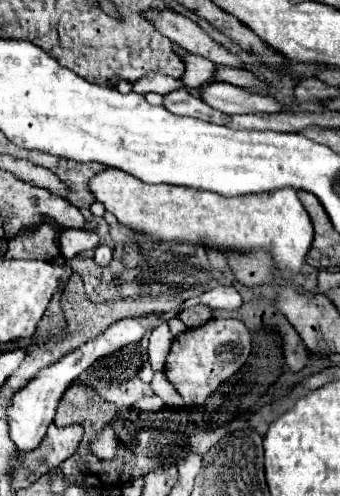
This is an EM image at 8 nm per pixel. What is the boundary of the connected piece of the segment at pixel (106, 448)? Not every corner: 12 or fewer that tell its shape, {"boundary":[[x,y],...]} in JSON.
{"boundary":[[112,424],[102,428],[90,444],[100,460],[112,460],[118,452],[118,436]]}

